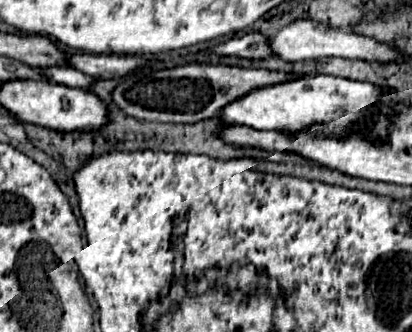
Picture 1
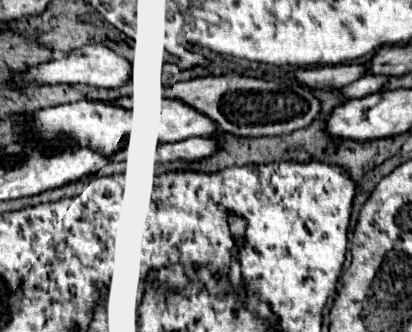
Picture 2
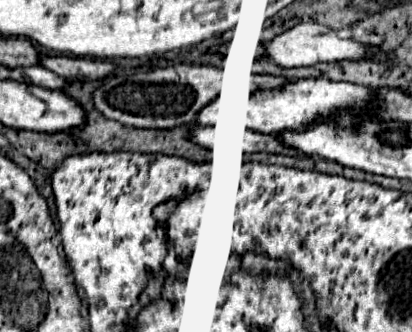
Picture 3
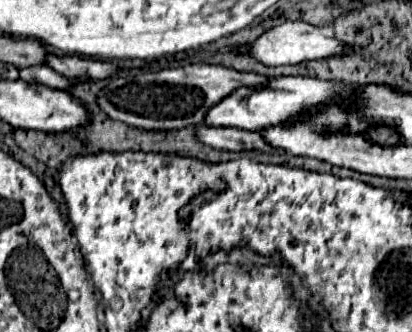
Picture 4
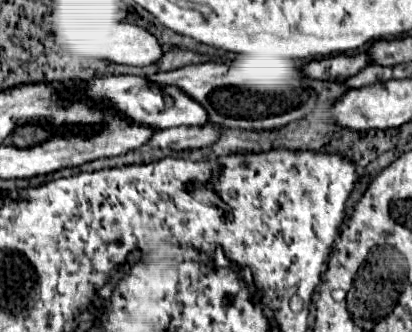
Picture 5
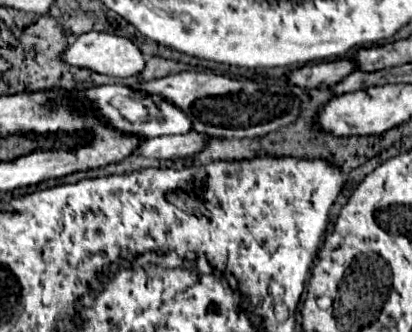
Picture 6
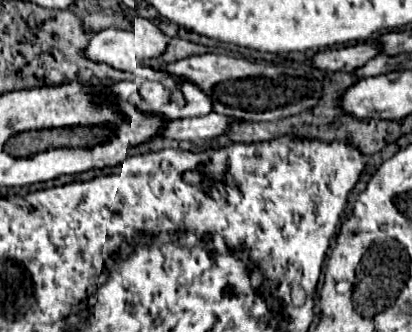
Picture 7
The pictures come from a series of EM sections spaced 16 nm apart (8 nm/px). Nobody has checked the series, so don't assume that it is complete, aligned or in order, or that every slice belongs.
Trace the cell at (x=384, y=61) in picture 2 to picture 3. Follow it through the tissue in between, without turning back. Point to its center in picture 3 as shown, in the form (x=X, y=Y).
(x=18, y=53)

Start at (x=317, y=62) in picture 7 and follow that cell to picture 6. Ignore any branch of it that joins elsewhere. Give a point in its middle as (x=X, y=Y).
(x=326, y=74)

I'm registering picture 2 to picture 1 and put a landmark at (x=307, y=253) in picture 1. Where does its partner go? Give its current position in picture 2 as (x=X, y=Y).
(x=83, y=255)

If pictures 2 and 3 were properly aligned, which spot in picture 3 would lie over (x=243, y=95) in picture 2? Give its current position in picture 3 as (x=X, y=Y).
(x=173, y=86)

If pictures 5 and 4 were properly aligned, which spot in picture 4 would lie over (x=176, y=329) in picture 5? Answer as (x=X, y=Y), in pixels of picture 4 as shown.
(x=235, y=329)

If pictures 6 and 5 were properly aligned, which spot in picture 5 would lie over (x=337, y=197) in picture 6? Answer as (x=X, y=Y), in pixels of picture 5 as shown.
(x=354, y=190)

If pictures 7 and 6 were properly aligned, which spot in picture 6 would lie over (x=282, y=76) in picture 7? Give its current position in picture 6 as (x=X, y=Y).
(x=263, y=92)

